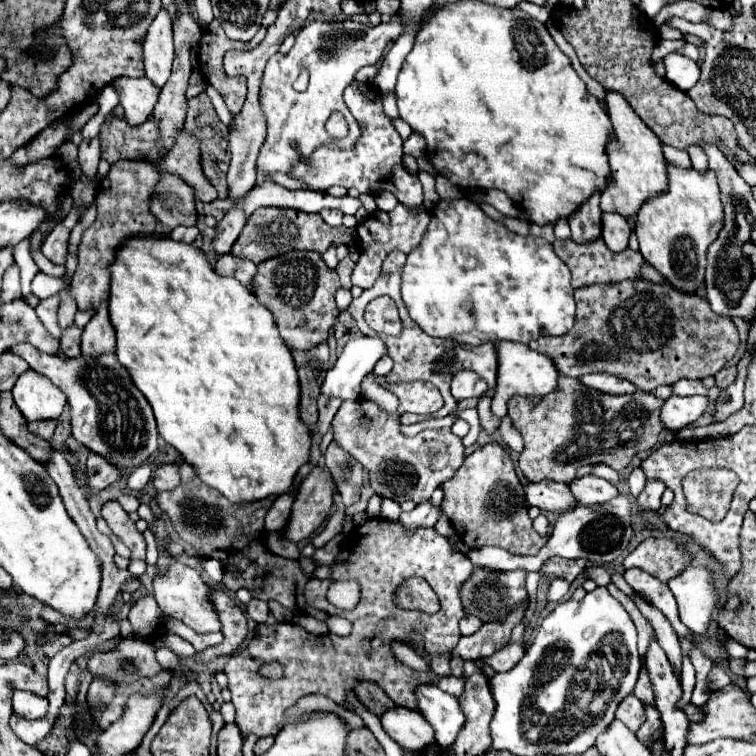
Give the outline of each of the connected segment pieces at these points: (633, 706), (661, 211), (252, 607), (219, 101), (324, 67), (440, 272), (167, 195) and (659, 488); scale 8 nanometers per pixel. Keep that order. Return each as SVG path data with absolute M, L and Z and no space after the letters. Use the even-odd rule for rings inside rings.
M629 695L619 705L617 719L623 721L635 733L645 723L645 707L643 707L643 703L639 703L639 699L635 699L635 695Z
M669 165L669 191L645 203L635 217L635 233L643 259L653 265L673 289L697 293L705 281L707 249L723 229L723 207L715 173L697 173L695 169L679 169Z
M251 599L247 603L247 615L255 621L255 623L265 623L267 621L267 613L269 613L269 607L267 603L259 601L259 599Z
M206 83L206 90L205 92L211 99L211 102L213 103L213 106L215 107L215 110L221 119L221 121L227 126L229 131L231 130L231 124L232 124L232 114L228 110L223 98L221 95L214 89L214 87Z
M395 13L389 23L379 23L377 27L363 25L351 19L343 23L313 21L299 31L297 41L287 55L275 53L269 59L261 85L261 107L267 117L267 139L257 159L257 181L267 179L263 173L289 173L301 157L309 155L323 143L337 143L339 147L351 147L351 143L355 143L355 139L359 137L359 125L343 103L343 91L355 79L355 73L361 67L381 61L387 45L397 41L403 31L405 23L399 13ZM301 67L307 67L311 73L309 87L303 93L293 89L293 81L297 79ZM333 111L341 111L341 115L349 123L349 135L337 141L331 139L325 131L325 123ZM293 139L299 143L297 149L291 147Z
M441 199L437 207L431 211L431 223L427 231L423 233L421 243L407 255L407 261L403 265L401 275L401 297L407 305L407 311L415 323L423 323L423 331L431 337L439 339L455 339L457 343L467 345L483 345L489 341L517 341L517 343L529 343L533 339L539 339L543 335L565 335L573 323L575 323L575 301L573 301L573 287L571 287L571 275L561 259L553 253L551 243L547 243L541 237L521 237L513 231L509 231L503 223L493 221L487 217L479 205L475 205L469 199Z
M163 173L151 195L151 213L169 229L177 225L195 225L195 197L191 187L173 173Z
M655 479L655 481L647 481L643 493L637 497L637 505L643 511L657 511L661 507L661 493L665 491L665 485Z

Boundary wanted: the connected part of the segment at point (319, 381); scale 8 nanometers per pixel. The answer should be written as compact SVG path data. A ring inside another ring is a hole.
M319 343L307 351L293 351L293 359L301 383L301 419L311 427L317 423L317 397L329 371L329 347Z

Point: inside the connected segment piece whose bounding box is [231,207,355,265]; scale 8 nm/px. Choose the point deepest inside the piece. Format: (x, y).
(268, 234)

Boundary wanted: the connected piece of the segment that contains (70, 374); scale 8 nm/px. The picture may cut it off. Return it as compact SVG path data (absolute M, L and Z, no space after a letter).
M13 347L11 353L23 357L29 367L59 387L71 407L71 433L91 453L101 455L123 473L131 473L157 451L157 427L151 405L135 387L129 371L119 363L115 353L97 357L63 359L35 351L35 347Z

